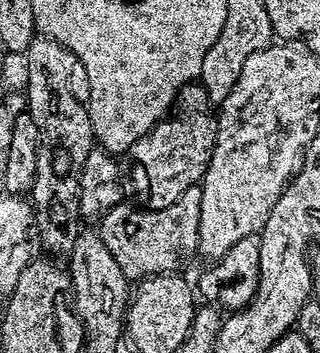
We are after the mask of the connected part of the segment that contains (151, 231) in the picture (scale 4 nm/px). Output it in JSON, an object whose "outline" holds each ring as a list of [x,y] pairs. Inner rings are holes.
{"outline":[[[200,185],[187,186],[185,191],[176,195],[172,199],[174,202],[170,206],[165,206],[162,210],[139,210],[128,203],[122,202],[115,208],[111,208],[100,219],[97,231],[103,244],[107,247],[107,252],[115,256],[115,264],[125,273],[126,279],[144,280],[151,278],[155,274],[168,274],[174,269],[173,261],[177,258],[177,253],[184,246],[194,247],[199,236],[199,212],[201,211],[201,188]]]}

